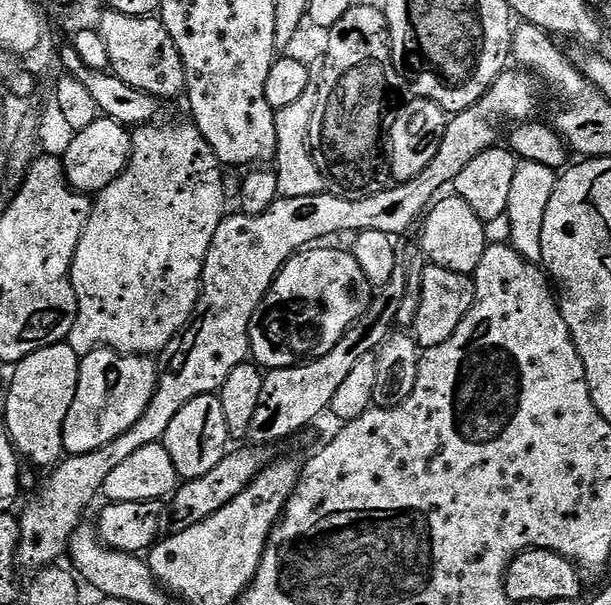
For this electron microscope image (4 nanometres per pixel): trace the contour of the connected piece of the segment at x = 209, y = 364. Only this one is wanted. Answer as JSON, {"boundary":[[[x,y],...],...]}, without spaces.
{"boundary":[[[505,69],[497,77],[490,89],[477,101],[473,107],[468,107],[465,111],[455,112],[448,120],[446,137],[442,137],[442,145],[438,145],[438,153],[434,153],[430,165],[405,183],[389,185],[384,190],[374,193],[370,197],[362,197],[362,201],[350,201],[331,193],[321,193],[310,197],[290,197],[289,199],[279,197],[270,205],[264,213],[257,216],[248,216],[243,213],[225,214],[224,220],[218,225],[218,233],[214,233],[214,241],[210,241],[210,253],[206,253],[204,262],[204,272],[200,278],[200,299],[196,303],[196,313],[192,316],[192,322],[184,328],[182,334],[170,341],[166,353],[161,354],[158,359],[158,382],[156,392],[142,417],[122,437],[110,441],[110,445],[102,445],[102,449],[94,449],[90,453],[81,455],[68,455],[63,461],[51,468],[48,480],[44,483],[44,491],[40,491],[24,507],[24,512],[19,512],[18,522],[20,525],[20,543],[16,546],[16,561],[21,568],[32,567],[39,569],[51,567],[57,561],[65,558],[69,542],[77,528],[80,527],[85,518],[84,510],[95,501],[104,490],[106,477],[114,473],[117,465],[122,465],[130,453],[138,453],[142,445],[161,442],[170,429],[170,421],[178,417],[180,410],[194,397],[203,395],[214,395],[220,390],[220,386],[230,377],[230,373],[237,365],[245,362],[249,358],[250,348],[248,346],[248,330],[250,321],[254,313],[260,308],[260,303],[272,287],[272,281],[276,274],[284,268],[285,263],[298,251],[305,250],[321,241],[328,241],[331,235],[340,235],[343,231],[355,233],[358,231],[369,231],[375,229],[377,233],[386,233],[393,237],[401,237],[412,226],[415,228],[421,222],[422,216],[434,202],[434,196],[451,188],[455,184],[458,173],[478,157],[488,147],[497,146],[496,134],[500,131],[503,123],[515,125],[525,121],[532,121],[537,118],[536,110],[540,107],[540,95],[536,92],[538,83],[529,72],[523,69]]]}

